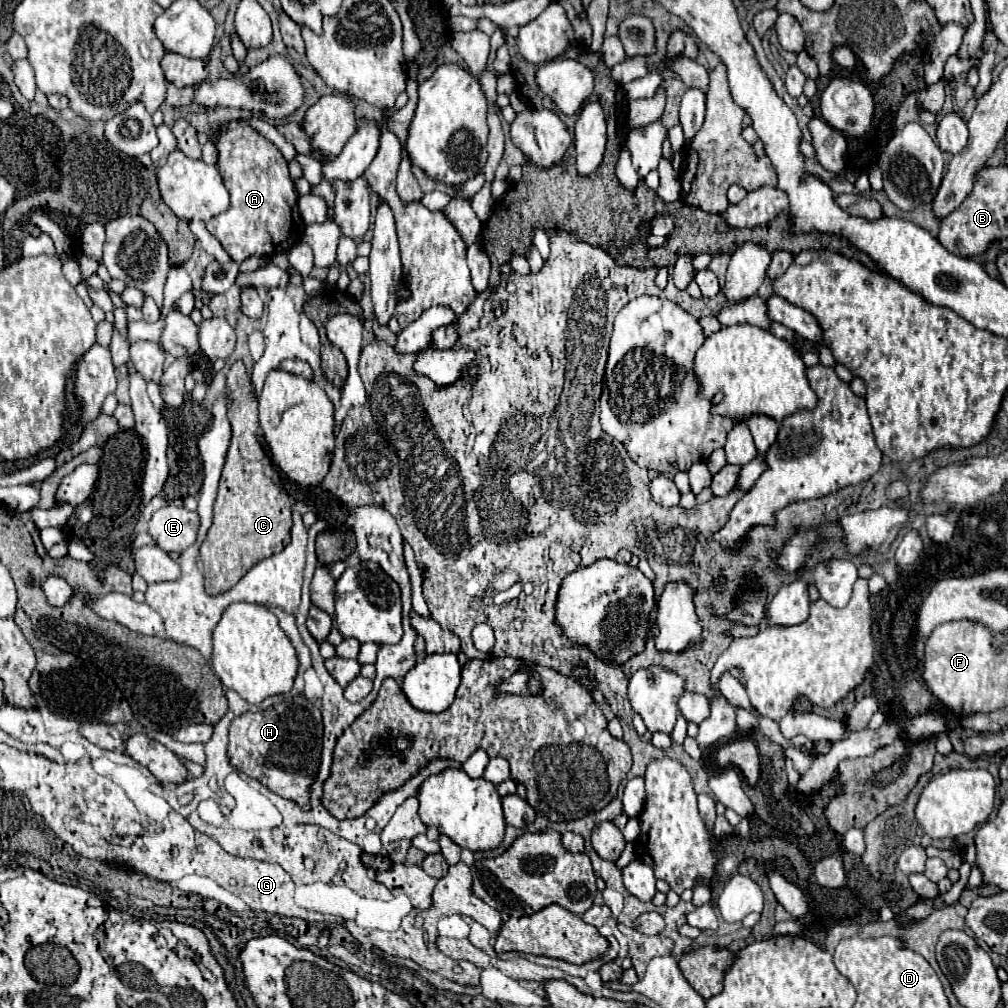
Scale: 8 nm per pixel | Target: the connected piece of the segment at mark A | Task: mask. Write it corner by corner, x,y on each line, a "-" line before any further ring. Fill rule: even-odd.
243,119
217,127
215,147
219,153
217,169
229,191
231,207
207,221
207,231
219,239
235,263
251,255
271,257
289,251
303,237
305,223
297,207
297,189
289,173
289,163
281,151

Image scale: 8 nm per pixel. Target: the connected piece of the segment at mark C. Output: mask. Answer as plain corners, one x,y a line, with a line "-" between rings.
235,361
227,373
227,395
227,419
233,435
213,507
213,525
199,551
205,567
205,589
211,595
225,593
255,563
279,553
287,545
291,529
291,499
259,443
257,395
243,361

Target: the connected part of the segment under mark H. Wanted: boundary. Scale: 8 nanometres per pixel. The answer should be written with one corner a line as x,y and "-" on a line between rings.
303,695
291,703
279,703
267,711
245,713
233,719
229,727
229,757
237,771
261,781
273,793
309,807
309,785
315,779
321,753
321,711

